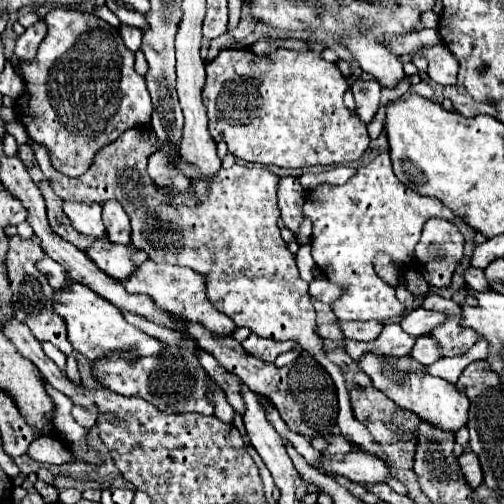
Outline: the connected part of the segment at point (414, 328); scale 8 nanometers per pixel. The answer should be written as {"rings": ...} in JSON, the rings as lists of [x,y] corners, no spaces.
{"rings":[[[416,308],[402,318],[400,326],[402,326],[402,330],[406,330],[412,336],[422,336],[422,334],[434,330],[434,326],[440,326],[440,322],[446,322],[446,314]]]}

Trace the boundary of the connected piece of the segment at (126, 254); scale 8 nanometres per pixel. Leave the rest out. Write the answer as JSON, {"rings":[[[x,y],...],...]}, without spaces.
{"rings":[[[96,240],[88,250],[88,258],[108,276],[116,278],[116,280],[126,280],[130,278],[130,274],[134,274],[134,270],[138,268],[132,260],[132,254],[136,254],[138,250],[134,250],[134,246],[126,244],[112,244],[110,240]]]}

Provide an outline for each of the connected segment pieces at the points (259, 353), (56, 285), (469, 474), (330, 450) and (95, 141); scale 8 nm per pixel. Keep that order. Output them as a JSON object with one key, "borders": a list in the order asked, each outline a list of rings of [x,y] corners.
{"borders":[[[[250,334],[244,342],[242,342],[242,348],[260,358],[260,360],[266,360],[266,362],[274,362],[278,354],[282,352],[288,352],[288,350],[294,350],[294,342],[292,340],[286,340],[286,342],[278,342],[278,340],[270,340],[270,338],[262,338],[262,336],[256,336],[256,334]]],[[[48,256],[38,262],[38,268],[40,268],[40,272],[44,272],[48,276],[50,286],[54,290],[64,290],[64,288],[68,288],[72,284],[72,280],[66,278],[66,272],[62,270],[62,266],[58,262],[54,262],[52,258],[48,258]]],[[[468,450],[468,452],[464,452],[464,454],[458,458],[458,462],[460,462],[462,474],[464,474],[468,486],[470,486],[470,488],[478,488],[478,486],[484,482],[478,456],[476,456],[472,450]]],[[[335,432],[335,435],[331,438],[328,448],[322,452],[324,456],[332,456],[334,454],[346,454],[351,451],[351,444],[344,442],[344,436],[340,432]]],[[[50,8],[44,22],[48,34],[38,48],[36,60],[22,62],[18,68],[26,82],[26,94],[16,100],[14,110],[26,132],[50,150],[54,168],[66,176],[80,176],[88,170],[94,154],[102,146],[114,142],[124,130],[142,126],[150,120],[150,94],[144,76],[134,70],[134,52],[126,48],[114,26],[94,14],[70,8]]]]}

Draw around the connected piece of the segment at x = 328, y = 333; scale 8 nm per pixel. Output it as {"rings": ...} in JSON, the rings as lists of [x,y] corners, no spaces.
{"rings":[[[336,322],[316,326],[316,332],[318,332],[318,336],[322,336],[322,338],[332,338],[332,340],[340,340],[340,338],[342,338],[342,332],[340,332],[340,328],[338,328]]]}

